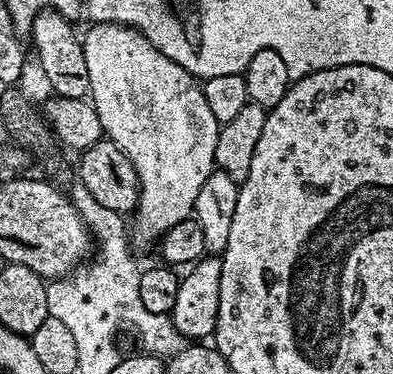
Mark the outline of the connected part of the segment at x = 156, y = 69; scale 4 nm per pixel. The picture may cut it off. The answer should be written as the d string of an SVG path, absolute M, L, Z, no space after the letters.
M96 23L87 26L85 33L81 36L81 43L85 58L85 64L88 69L88 81L90 89L88 98L93 103L96 113L100 117L100 125L104 132L105 138L114 142L120 150L122 150L132 161L135 166L136 177L138 178L138 205L133 212L134 229L132 225L132 239L135 243L150 243L161 240L166 231L172 226L184 222L185 219L191 218L194 206L196 205L196 196L199 195L200 189L204 186L204 181L208 181L208 177L216 169L214 166L214 150L216 149L216 141L218 140L218 128L220 124L216 121L216 117L212 117L212 109L208 109L208 101L204 101L204 93L202 92L199 80L188 73L188 69L184 69L180 65L176 65L176 61L172 61L168 57L164 57L158 49L149 43L141 33L135 31L132 27L126 27L122 23Z

